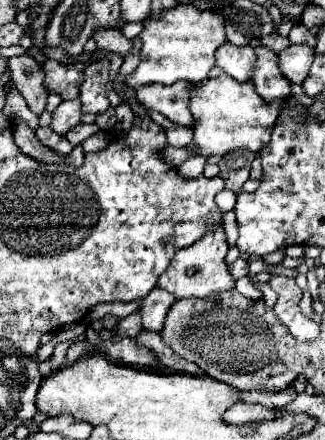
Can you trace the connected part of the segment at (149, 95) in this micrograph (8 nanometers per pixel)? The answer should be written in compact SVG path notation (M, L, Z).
M175 82L173 86L149 84L149 86L135 88L135 94L143 106L163 114L171 122L181 124L181 126L193 126L191 124L193 118L187 108L189 86L191 86L189 82Z

